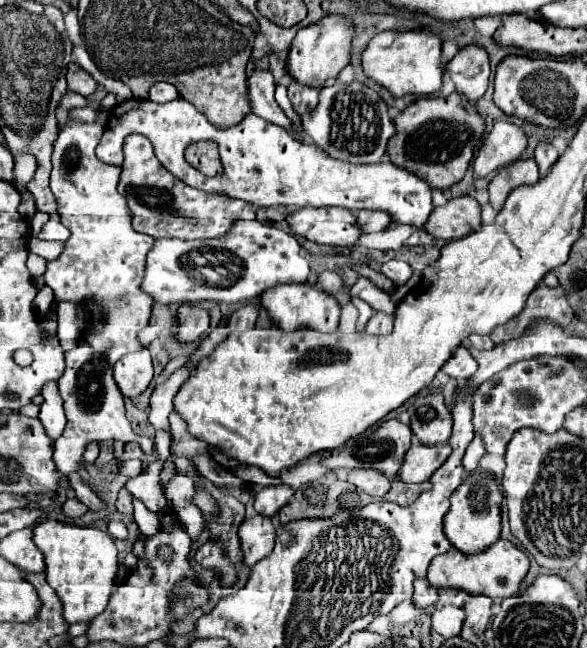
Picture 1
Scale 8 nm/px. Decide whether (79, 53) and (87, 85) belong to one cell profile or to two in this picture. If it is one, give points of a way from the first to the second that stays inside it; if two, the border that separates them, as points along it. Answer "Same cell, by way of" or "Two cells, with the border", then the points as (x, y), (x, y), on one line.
Two cells, with the border (73, 60), (90, 74)

